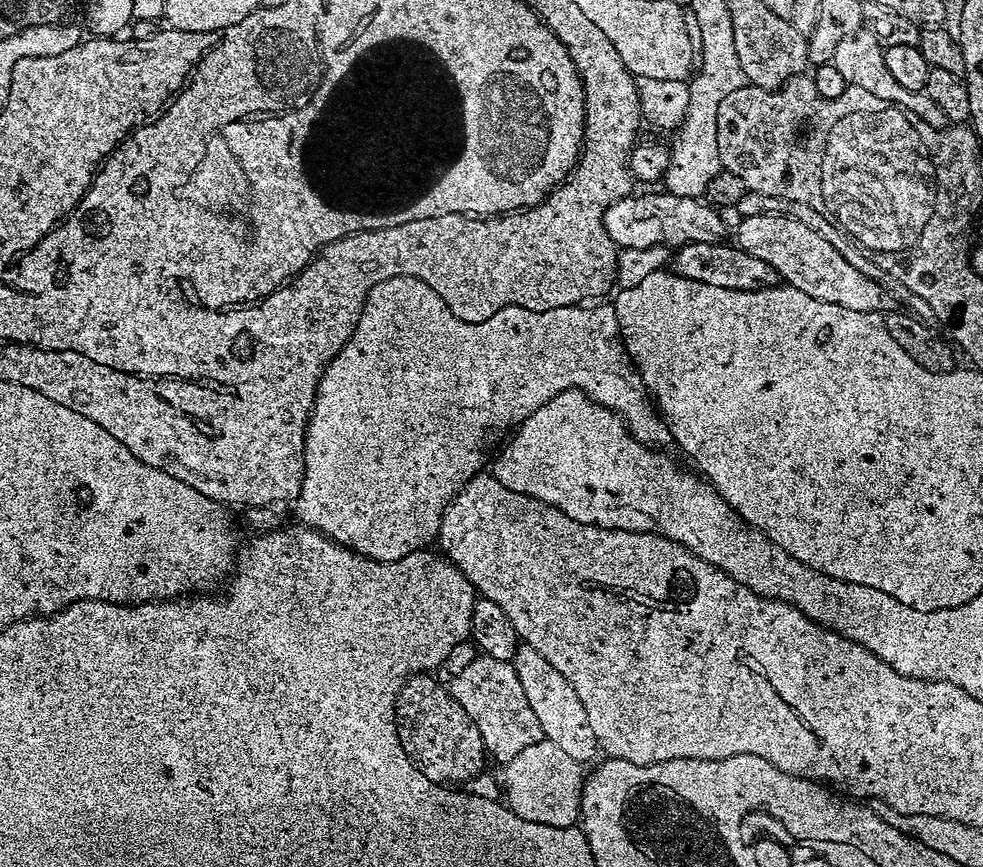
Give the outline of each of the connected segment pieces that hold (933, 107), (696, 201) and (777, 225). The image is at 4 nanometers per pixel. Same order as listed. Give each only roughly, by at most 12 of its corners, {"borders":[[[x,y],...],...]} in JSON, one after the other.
{"borders":[[[861,30],[838,42],[830,63],[849,86],[918,114],[946,119],[925,91],[906,90],[886,70],[884,45]],[[667,190],[604,211],[617,249],[723,241],[719,211]],[[746,216],[736,247],[787,287],[846,310],[893,307],[822,234],[788,216]]]}

